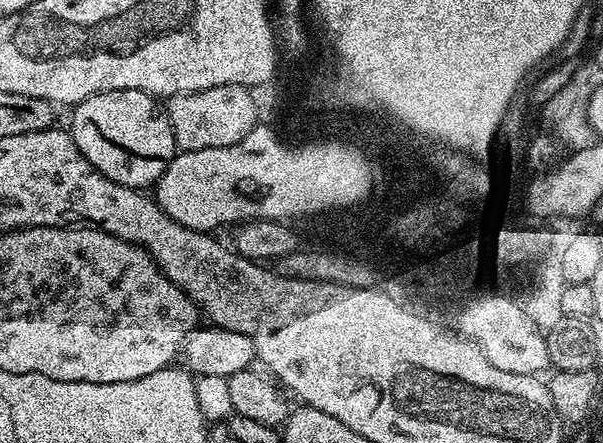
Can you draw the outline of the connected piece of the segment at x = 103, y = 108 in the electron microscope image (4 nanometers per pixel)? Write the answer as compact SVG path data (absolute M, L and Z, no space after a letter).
M106 91L97 93L85 101L74 104L69 130L77 149L105 177L112 179L117 185L125 185L136 189L151 189L159 182L168 165L175 160L177 148L173 129L169 125L169 117L154 95L146 95L144 91Z

